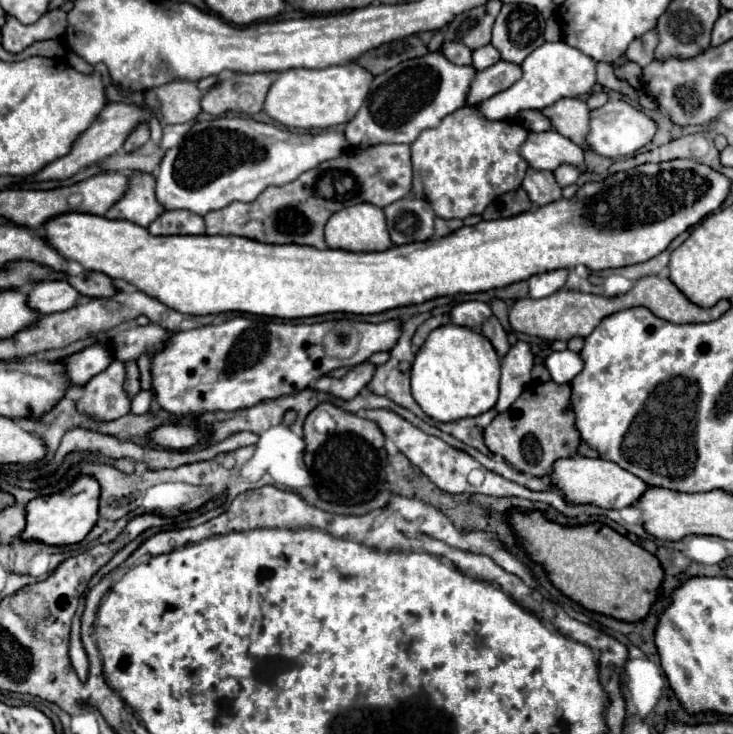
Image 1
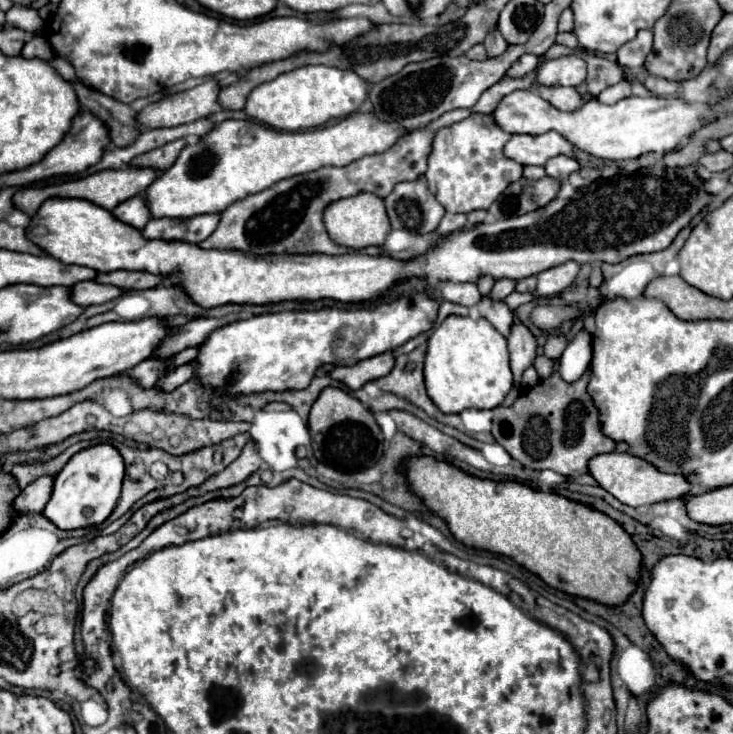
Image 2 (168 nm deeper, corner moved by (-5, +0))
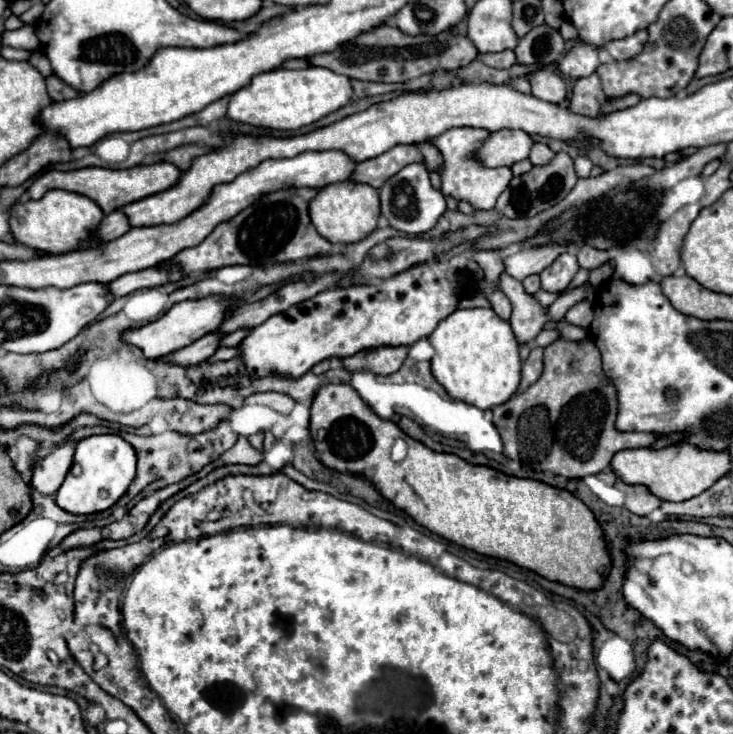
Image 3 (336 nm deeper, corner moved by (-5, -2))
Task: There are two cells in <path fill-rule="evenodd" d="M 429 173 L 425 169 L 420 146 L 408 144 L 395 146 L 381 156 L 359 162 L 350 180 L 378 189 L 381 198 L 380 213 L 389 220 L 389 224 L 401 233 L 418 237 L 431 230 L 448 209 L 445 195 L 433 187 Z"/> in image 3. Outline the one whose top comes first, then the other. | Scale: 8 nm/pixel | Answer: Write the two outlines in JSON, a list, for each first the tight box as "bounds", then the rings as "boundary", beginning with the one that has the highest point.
[{"bounds":[350,144,424,189],"boundary":[[[416,144],[398,145],[370,160],[357,164],[350,180],[354,183],[364,183],[378,189],[383,183],[397,175],[407,164],[424,163],[420,146]]]},{"bounds":[378,163,447,237],"boundary":[[[424,163],[407,164],[397,175],[391,176],[378,188],[381,198],[380,213],[389,220],[389,224],[401,233],[418,237],[431,230],[447,211],[445,195],[440,189],[433,187],[429,179],[429,171]]]}]

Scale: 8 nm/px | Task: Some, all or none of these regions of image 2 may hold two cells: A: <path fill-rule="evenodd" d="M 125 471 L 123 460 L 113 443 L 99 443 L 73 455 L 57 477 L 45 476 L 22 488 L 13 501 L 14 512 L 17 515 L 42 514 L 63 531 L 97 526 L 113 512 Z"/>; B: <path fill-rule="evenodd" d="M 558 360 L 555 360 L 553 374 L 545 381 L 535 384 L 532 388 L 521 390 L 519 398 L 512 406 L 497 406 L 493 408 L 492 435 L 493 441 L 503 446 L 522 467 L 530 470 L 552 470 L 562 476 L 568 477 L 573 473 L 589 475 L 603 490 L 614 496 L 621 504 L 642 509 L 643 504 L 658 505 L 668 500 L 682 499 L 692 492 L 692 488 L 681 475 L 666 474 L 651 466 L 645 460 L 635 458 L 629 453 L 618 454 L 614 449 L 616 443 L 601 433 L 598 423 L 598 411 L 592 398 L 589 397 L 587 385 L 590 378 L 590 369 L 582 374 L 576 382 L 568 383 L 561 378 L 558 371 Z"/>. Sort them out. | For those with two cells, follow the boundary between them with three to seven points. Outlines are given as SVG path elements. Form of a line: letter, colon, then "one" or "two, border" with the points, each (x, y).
A: two, border (54, 478), (50, 496), (42, 509), (42, 513)
B: two, border (614, 451), (595, 455), (586, 464), (588, 472)

